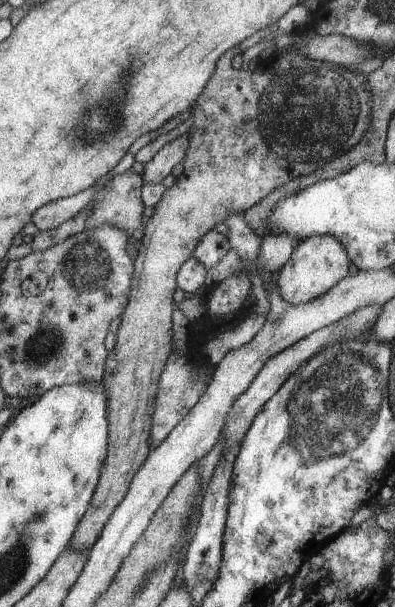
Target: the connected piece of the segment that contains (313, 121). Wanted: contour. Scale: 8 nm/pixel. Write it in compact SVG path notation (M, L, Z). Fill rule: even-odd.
M290 48L289 51L284 51L280 54L275 53L270 58L261 61L258 68L253 72L250 69L233 68L228 64L228 56L222 58L222 64L218 64L218 76L214 76L214 80L210 80L210 84L206 84L204 90L198 95L197 102L192 106L194 124L191 125L188 134L189 145L183 160L184 171L177 177L175 185L165 190L164 198L154 207L152 217L150 217L147 223L143 224L145 226L143 228L144 236L141 239L140 249L134 260L132 290L129 292L129 302L126 303L126 310L122 315L122 320L117 322L117 327L114 330L116 342L114 348L109 351L109 356L106 359L106 374L101 380L101 384L105 388L105 395L108 397L109 452L106 455L104 466L101 470L100 482L97 484L96 490L94 490L93 500L89 504L84 518L81 519L76 534L70 539L69 546L67 547L68 551L87 552L93 547L93 544L97 542L101 532L104 530L105 524L112 518L113 512L124 502L133 479L136 478L137 472L144 466L145 460L150 454L149 446L151 445L153 412L156 410L156 394L159 390L161 374L165 371L173 350L173 322L171 316L176 309L176 304L173 301L172 294L176 292L177 275L180 273L181 267L192 258L197 244L201 242L207 233L215 230L214 226L218 222L224 222L229 216L245 213L249 208L265 199L271 192L276 191L277 188L282 187L292 179L312 174L328 163L329 160L338 158L343 153L355 148L371 126L372 106L373 94L370 88L367 87L366 74L353 72L347 69L346 66L337 65L330 61L313 59L296 49Z

